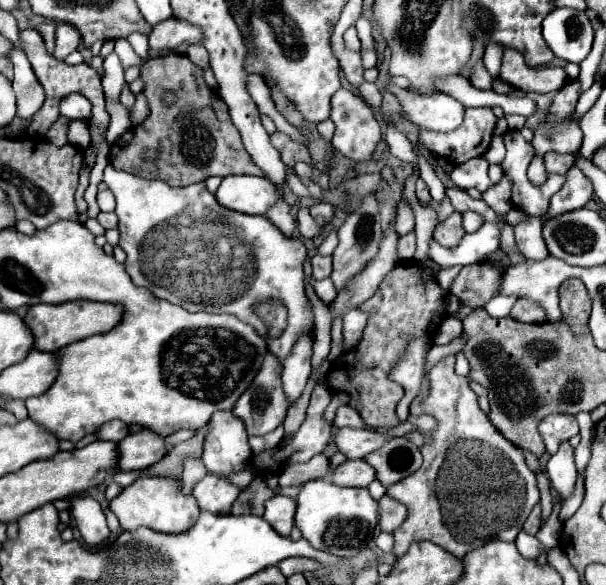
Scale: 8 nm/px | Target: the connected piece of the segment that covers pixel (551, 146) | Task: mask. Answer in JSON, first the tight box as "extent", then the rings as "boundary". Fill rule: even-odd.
{"extent":[533,120,581,156],"boundary":[[[559,120],[551,130],[545,128],[545,122],[535,130],[533,148],[537,156],[543,156],[549,150],[561,152],[561,154],[573,154],[581,146],[581,128],[579,124],[571,124],[571,120]]]}

